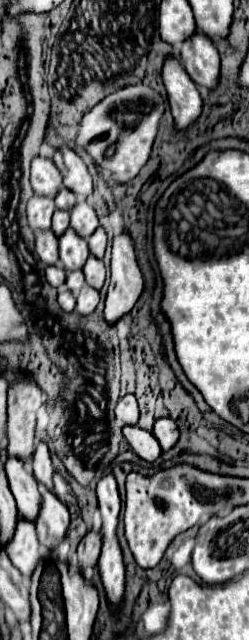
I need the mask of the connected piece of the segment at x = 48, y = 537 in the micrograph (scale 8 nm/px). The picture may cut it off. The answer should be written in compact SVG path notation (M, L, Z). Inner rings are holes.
M42 488L42 510L38 516L38 540L46 550L58 550L58 546L64 542L66 532L70 526L70 514L66 504L54 494Z

